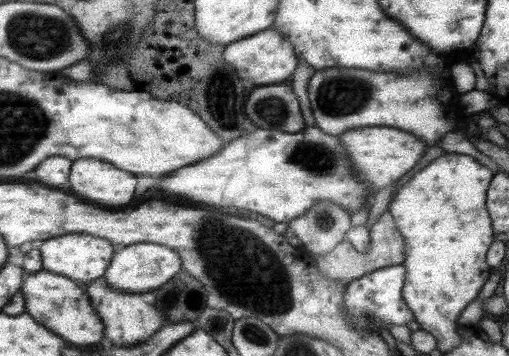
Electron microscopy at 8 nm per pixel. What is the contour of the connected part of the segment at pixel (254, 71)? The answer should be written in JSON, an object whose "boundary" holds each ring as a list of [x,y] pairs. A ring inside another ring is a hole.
{"boundary":[[[269,28],[237,43],[225,46],[225,59],[233,63],[233,69],[241,79],[251,79],[255,85],[275,85],[289,79],[297,69],[297,55],[293,43],[277,28]]]}

